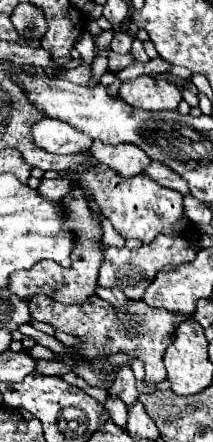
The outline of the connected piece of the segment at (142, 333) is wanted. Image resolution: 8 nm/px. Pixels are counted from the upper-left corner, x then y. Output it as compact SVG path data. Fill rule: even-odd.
M36 294L30 298L30 316L32 320L52 324L56 330L66 332L74 338L80 340L76 350L90 362L90 366L98 372L106 374L116 374L122 366L110 366L104 362L110 354L126 354L128 358L136 358L144 362L144 382L146 384L158 384L166 378L164 372L164 362L162 356L166 348L170 346L170 336L176 334L176 328L180 322L190 320L192 314L180 314L180 312L170 312L164 308L150 308L142 298L140 300L128 300L126 306L114 308L100 296L90 296L84 304L70 304L64 306L44 294Z

